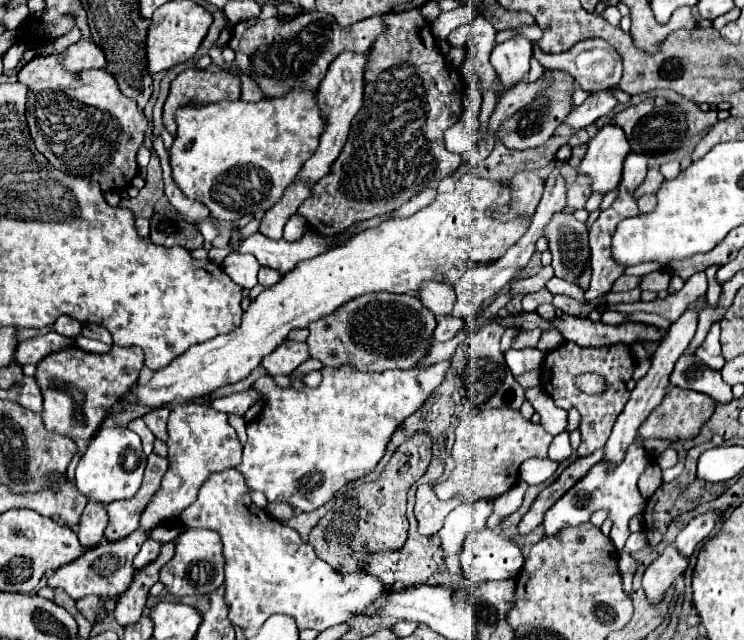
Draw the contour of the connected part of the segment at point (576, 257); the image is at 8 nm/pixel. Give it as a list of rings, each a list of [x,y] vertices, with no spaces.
[[[555,212],[543,230],[553,254],[553,270],[557,278],[575,282],[585,262],[589,260],[587,226],[573,218],[573,214]]]

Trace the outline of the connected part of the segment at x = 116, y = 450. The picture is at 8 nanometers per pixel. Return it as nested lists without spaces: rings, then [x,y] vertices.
[[[103,426],[97,436],[89,442],[85,454],[81,456],[75,470],[77,490],[93,502],[109,504],[113,500],[129,500],[141,486],[147,456],[143,454],[141,440],[129,428]]]

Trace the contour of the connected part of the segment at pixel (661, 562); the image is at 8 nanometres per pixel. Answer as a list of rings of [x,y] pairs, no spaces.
[[[667,546],[665,552],[645,570],[643,590],[649,604],[659,604],[665,598],[665,592],[687,570],[687,560],[673,548]]]

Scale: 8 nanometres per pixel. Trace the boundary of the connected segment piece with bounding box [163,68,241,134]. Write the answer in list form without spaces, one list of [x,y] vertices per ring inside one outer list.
[[[189,68],[183,70],[173,82],[169,90],[169,98],[163,108],[163,124],[173,134],[177,130],[175,124],[175,108],[189,102],[221,102],[221,100],[239,100],[241,98],[241,80],[237,74],[227,72],[223,68]]]

